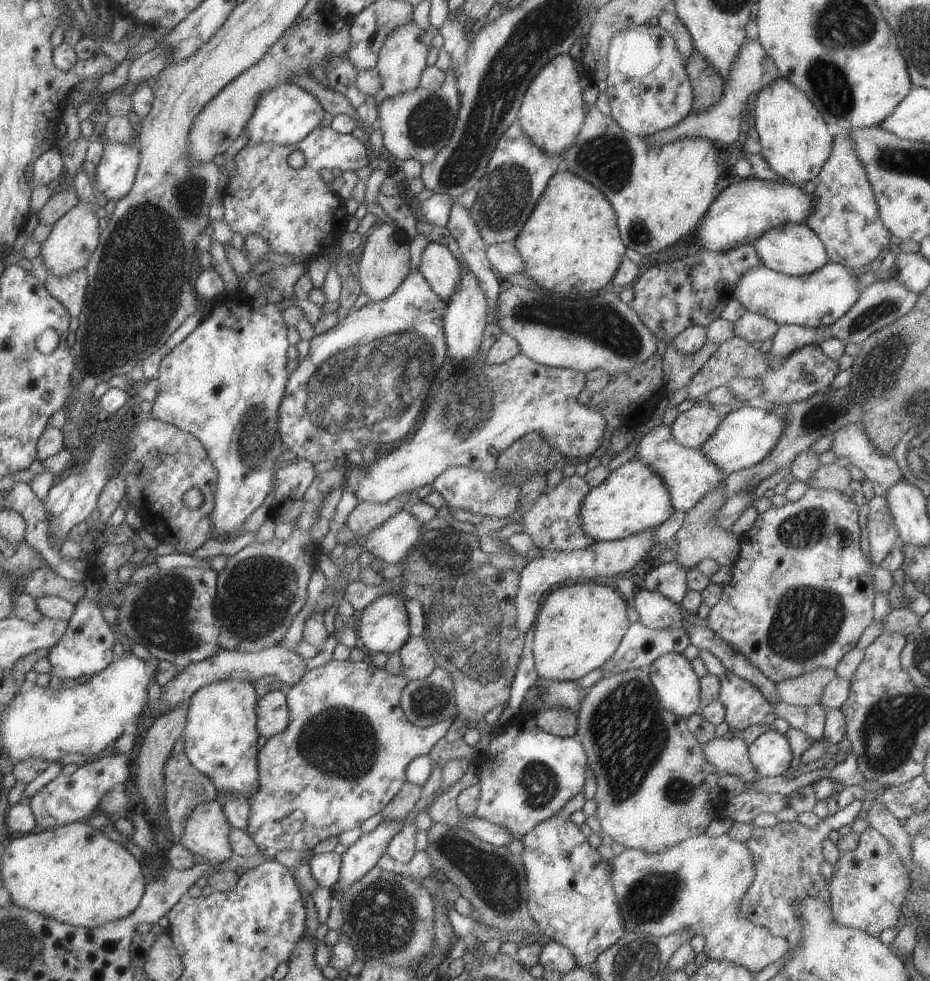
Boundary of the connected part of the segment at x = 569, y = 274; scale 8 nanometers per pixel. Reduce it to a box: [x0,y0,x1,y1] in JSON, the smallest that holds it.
[512,171,626,297]

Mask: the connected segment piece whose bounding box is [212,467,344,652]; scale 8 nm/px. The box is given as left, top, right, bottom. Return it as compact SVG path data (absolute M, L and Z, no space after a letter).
M342 467L317 473L301 498L303 508L288 539L273 537L268 542L252 542L228 557L216 576L217 588L212 606L220 624L216 638L219 649L251 652L279 644L293 616L305 602L307 583L319 556L319 552L314 550L314 560L311 561L310 555L302 548L303 543L309 539L316 544L317 540L309 534L309 530L319 518L317 509L323 495L334 486L342 486L343 479Z

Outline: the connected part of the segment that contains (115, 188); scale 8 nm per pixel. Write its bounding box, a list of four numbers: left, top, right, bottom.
[94,142,139,202]

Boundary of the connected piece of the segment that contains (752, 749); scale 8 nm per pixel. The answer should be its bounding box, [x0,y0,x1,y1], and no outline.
[748,731,793,777]

